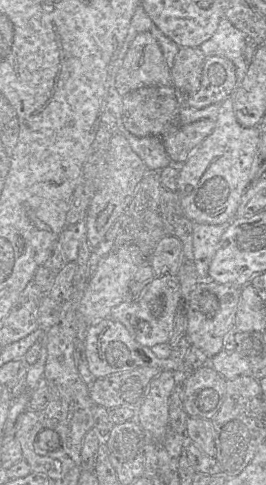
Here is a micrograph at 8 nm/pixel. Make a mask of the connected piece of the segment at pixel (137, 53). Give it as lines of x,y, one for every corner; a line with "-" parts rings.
149,32
138,34
126,51
117,72
117,91
124,96
138,89
171,84
170,67
158,42

